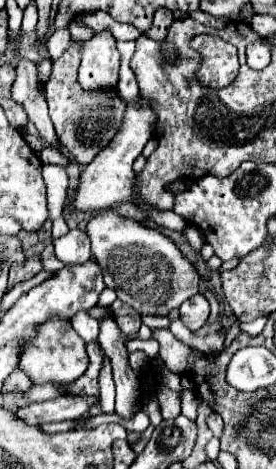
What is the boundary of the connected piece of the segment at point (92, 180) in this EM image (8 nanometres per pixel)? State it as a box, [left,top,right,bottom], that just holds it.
[64,96,158,214]

